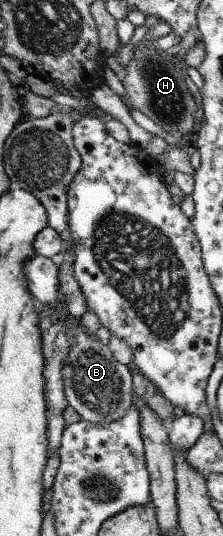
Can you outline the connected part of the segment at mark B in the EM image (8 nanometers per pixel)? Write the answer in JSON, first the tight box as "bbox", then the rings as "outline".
{"bbox":[64,324,133,426],"outline":[[[82,324],[74,330],[76,342],[68,352],[68,360],[64,362],[64,393],[68,405],[80,415],[80,418],[92,424],[106,426],[114,420],[126,416],[133,396],[133,369],[121,365],[114,360],[108,346],[104,346],[96,334],[88,334]]]}

